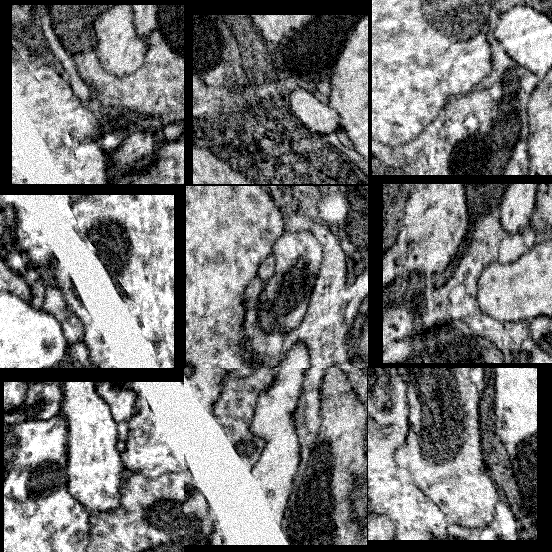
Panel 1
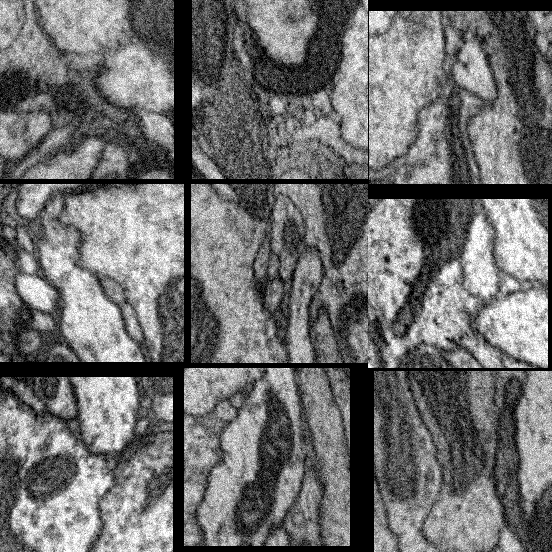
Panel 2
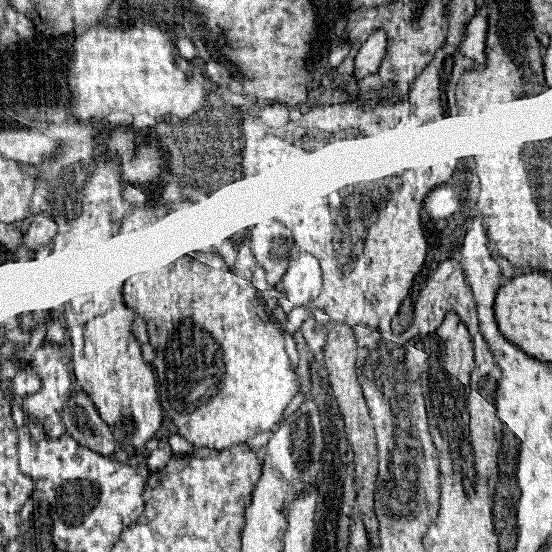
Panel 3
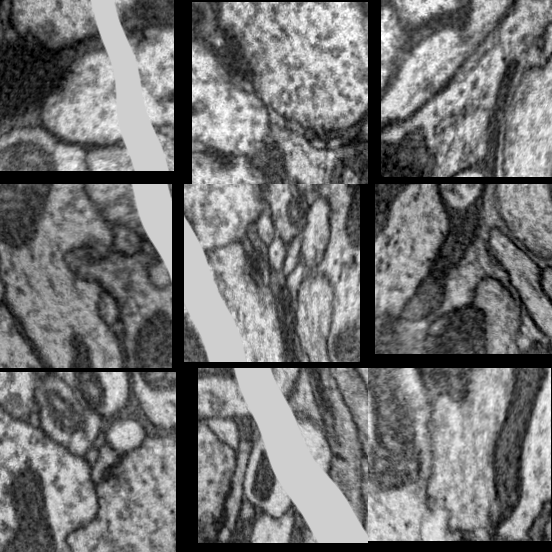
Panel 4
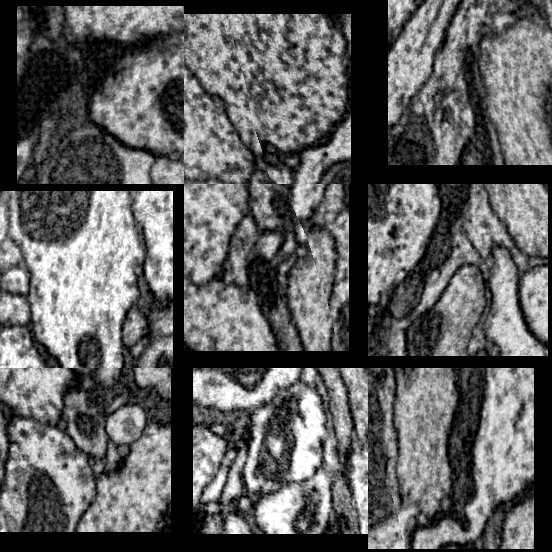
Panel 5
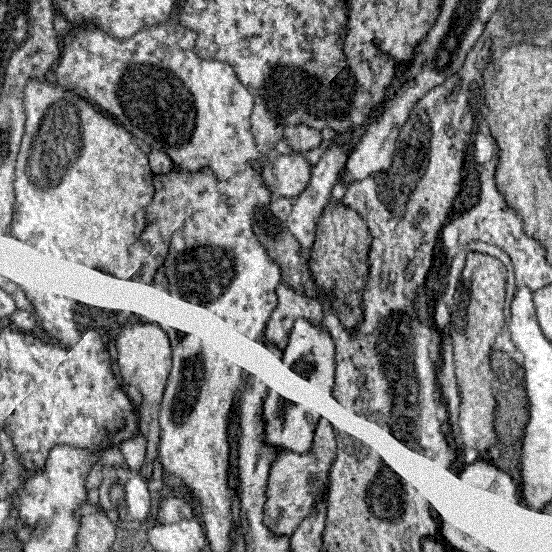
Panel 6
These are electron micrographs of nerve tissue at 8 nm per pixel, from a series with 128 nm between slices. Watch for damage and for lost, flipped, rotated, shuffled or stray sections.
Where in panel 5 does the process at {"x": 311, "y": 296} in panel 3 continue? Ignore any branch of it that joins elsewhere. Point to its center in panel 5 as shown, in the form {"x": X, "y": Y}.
{"x": 308, "y": 193}

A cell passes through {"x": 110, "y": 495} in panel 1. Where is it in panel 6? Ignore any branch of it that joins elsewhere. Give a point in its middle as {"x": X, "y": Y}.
{"x": 84, "y": 187}

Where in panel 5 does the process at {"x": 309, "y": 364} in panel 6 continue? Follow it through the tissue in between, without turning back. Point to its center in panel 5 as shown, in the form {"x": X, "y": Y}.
{"x": 286, "y": 432}

